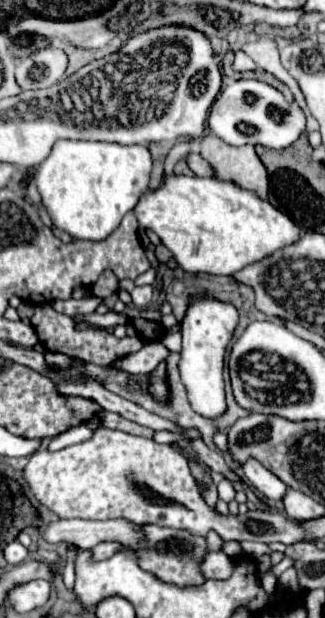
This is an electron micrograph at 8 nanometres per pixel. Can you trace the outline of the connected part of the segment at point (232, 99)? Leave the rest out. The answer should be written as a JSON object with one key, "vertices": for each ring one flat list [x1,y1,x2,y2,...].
{"vertices":[[235,80,235,82,229,82,225,88,221,88,219,96,211,106,207,124,211,134,219,136,231,146,261,144,267,148,281,150,291,146,305,130,305,116,297,106,293,114,291,104,287,104,283,94,273,86,259,80]]}

